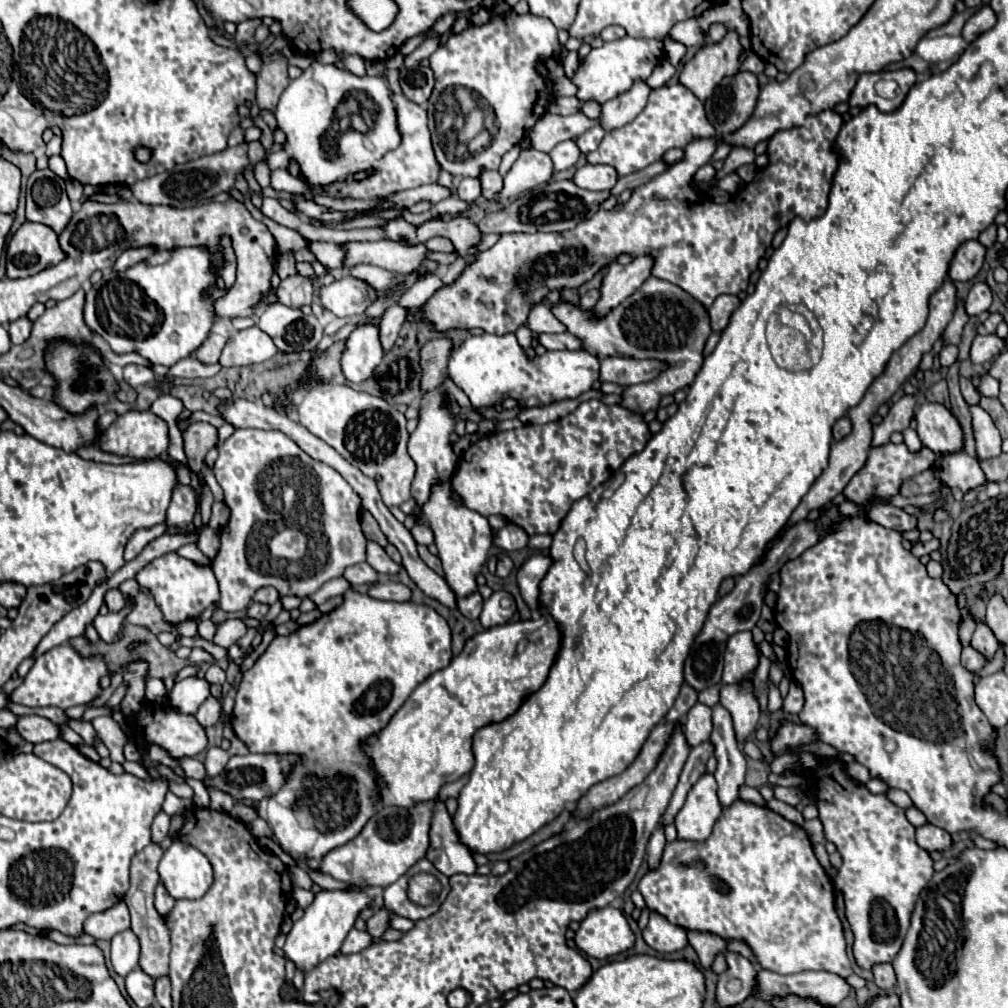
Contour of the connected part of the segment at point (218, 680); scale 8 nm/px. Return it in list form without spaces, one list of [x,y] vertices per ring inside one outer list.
[[[212,664],[208,670],[206,670],[206,680],[210,684],[224,684],[226,682],[226,674],[224,670],[218,666],[218,664]]]

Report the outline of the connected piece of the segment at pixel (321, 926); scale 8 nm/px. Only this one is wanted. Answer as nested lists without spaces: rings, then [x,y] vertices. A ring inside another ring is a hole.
[[[352,888],[348,892],[340,892],[340,890],[324,890],[320,894],[316,894],[312,906],[306,908],[304,916],[294,922],[292,930],[286,936],[286,944],[282,948],[284,958],[294,962],[296,970],[300,972],[310,972],[312,968],[316,968],[322,960],[334,956],[346,934],[350,932],[350,928],[354,926],[358,914],[362,908],[368,908],[372,904],[372,898],[366,894],[366,890],[362,888]]]

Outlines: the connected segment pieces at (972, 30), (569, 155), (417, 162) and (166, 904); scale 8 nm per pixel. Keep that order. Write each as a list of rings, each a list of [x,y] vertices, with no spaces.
[[[982,6],[980,10],[976,10],[964,24],[962,28],[962,38],[966,42],[972,42],[976,40],[980,34],[988,32],[992,26],[996,24],[996,16],[994,16],[994,10],[990,6]]]
[[[566,140],[566,142],[560,142],[556,144],[550,152],[548,152],[550,160],[552,160],[552,166],[554,166],[554,172],[560,172],[560,170],[566,170],[570,166],[576,164],[580,152],[578,152],[578,146],[574,144],[574,140]]]
[[[390,94],[394,106],[396,106],[396,124],[398,124],[398,132],[402,136],[402,142],[396,150],[390,150],[388,154],[384,154],[380,160],[374,162],[374,172],[370,176],[366,176],[364,180],[354,180],[354,178],[340,178],[332,184],[320,186],[322,190],[326,190],[326,194],[330,198],[340,198],[340,200],[370,200],[370,198],[384,198],[388,194],[400,192],[400,190],[408,190],[408,188],[416,188],[422,184],[430,184],[438,180],[440,174],[440,164],[434,158],[434,150],[432,150],[432,142],[430,142],[430,130],[426,124],[426,110],[414,102],[410,102],[404,94]]]
[[[158,884],[154,892],[154,908],[158,910],[160,916],[166,916],[166,912],[170,912],[172,906],[174,906],[174,898],[166,892],[164,884]]]

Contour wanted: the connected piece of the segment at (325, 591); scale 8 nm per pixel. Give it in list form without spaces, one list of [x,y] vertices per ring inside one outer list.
[[[334,578],[334,580],[326,582],[318,592],[314,592],[314,594],[310,596],[310,600],[312,600],[316,606],[320,606],[320,604],[322,604],[322,602],[326,602],[328,598],[344,594],[348,588],[350,588],[350,584],[348,584],[344,578]]]

